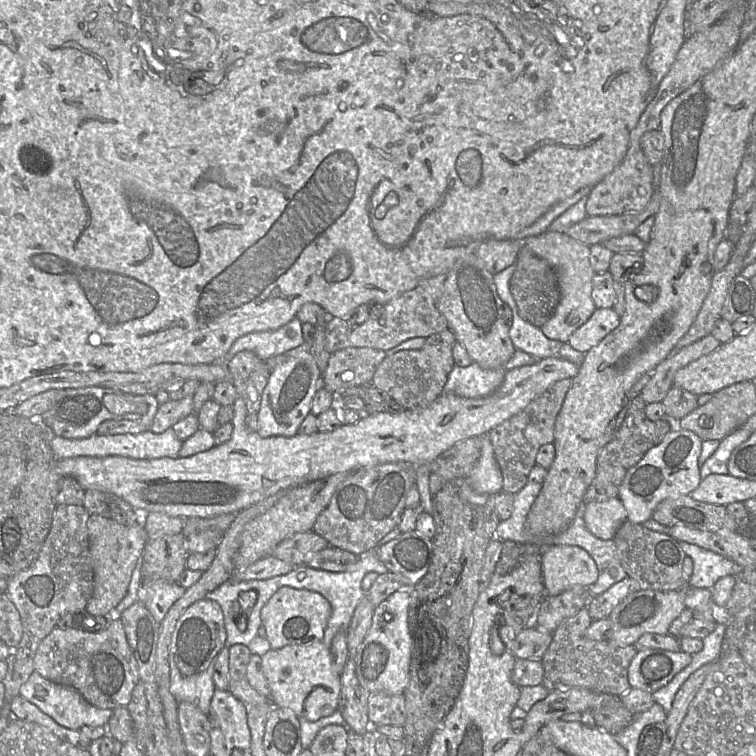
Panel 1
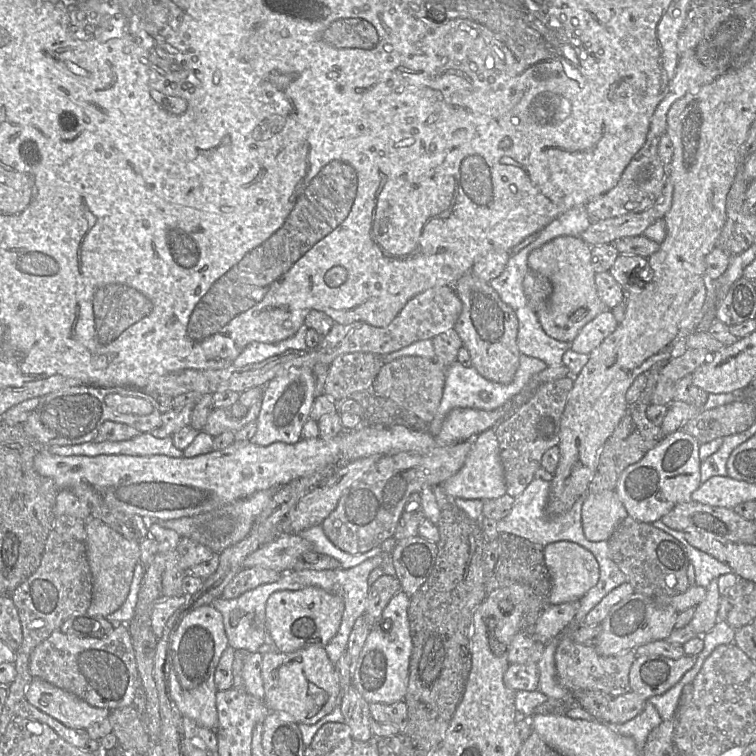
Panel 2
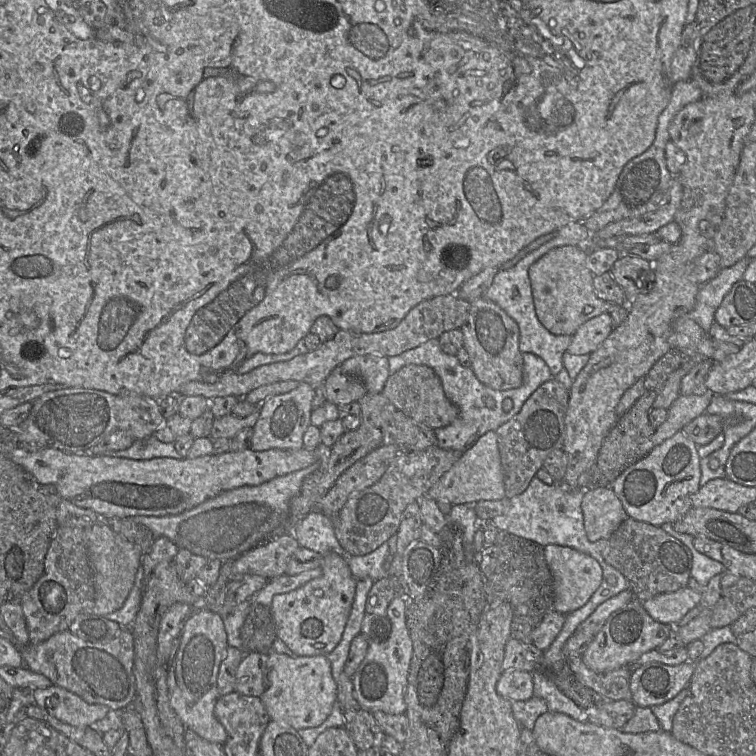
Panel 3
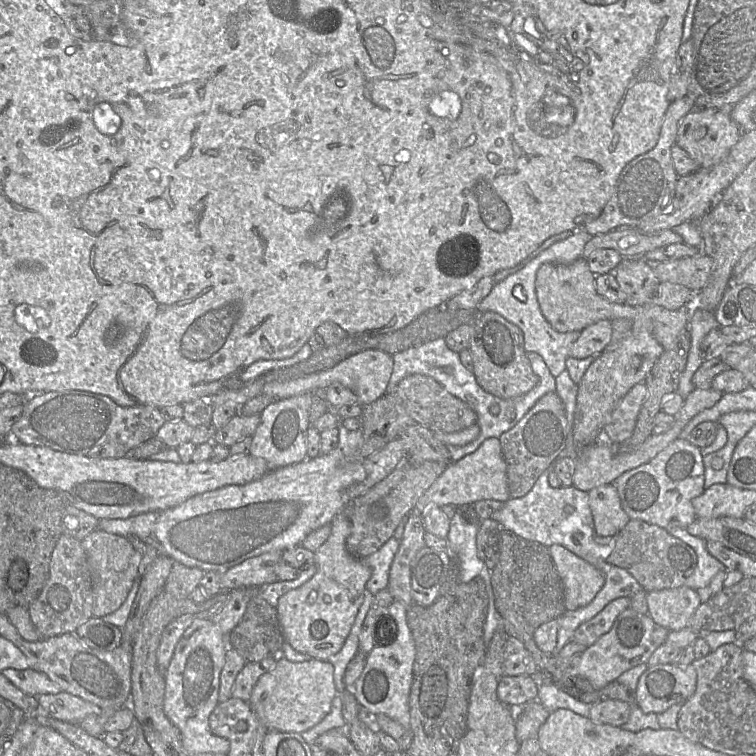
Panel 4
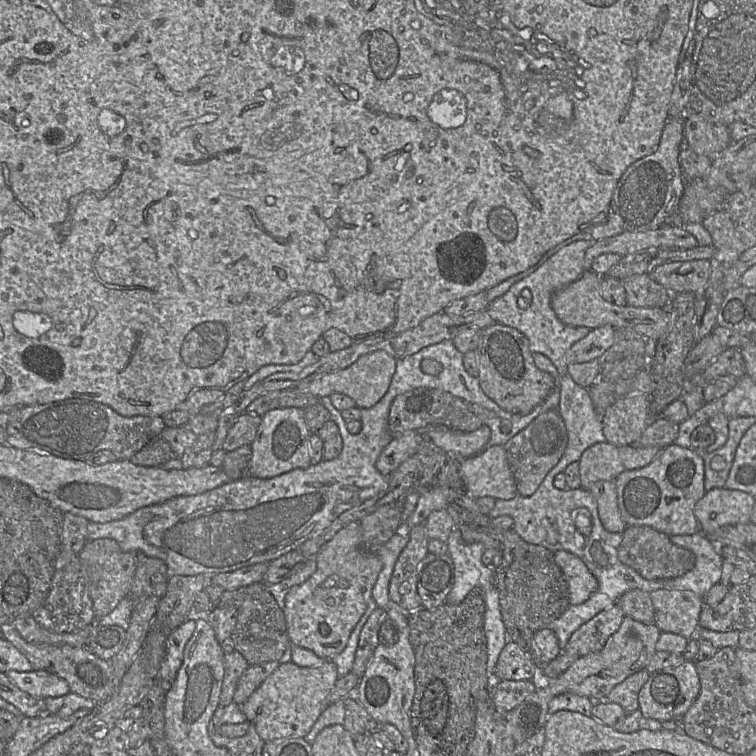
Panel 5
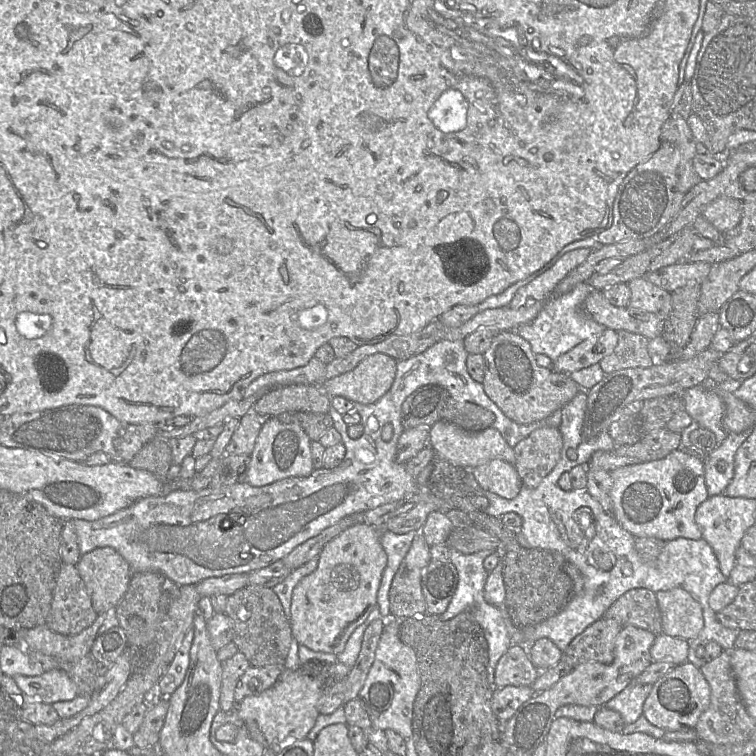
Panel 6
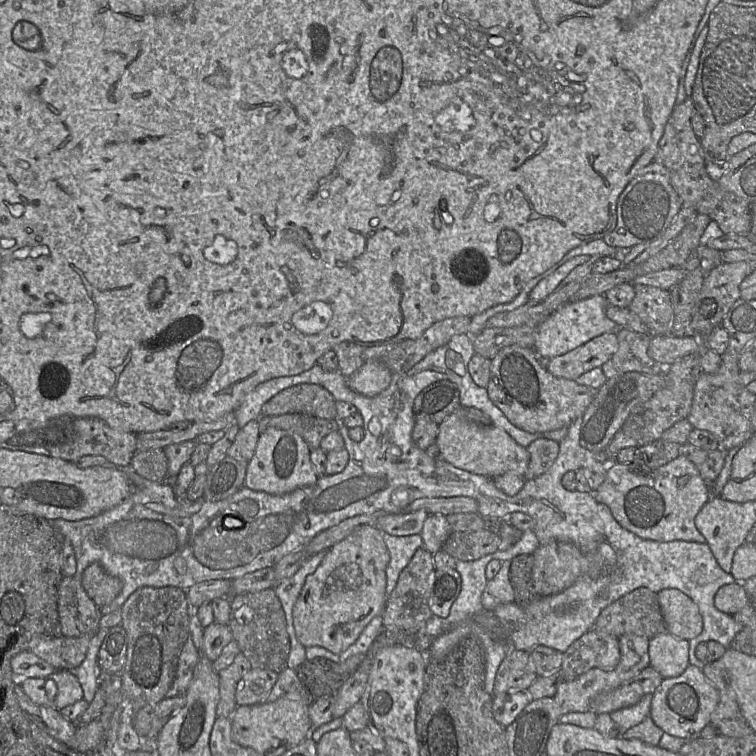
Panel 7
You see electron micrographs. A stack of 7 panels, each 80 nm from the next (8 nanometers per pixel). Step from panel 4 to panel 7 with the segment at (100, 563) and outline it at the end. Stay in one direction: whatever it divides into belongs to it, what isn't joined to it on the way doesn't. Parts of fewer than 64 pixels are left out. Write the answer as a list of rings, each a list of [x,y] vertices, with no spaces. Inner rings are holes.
[[[92,563],[86,567],[82,575],[82,585],[100,608],[110,604],[120,593],[122,581],[110,575],[99,563]]]

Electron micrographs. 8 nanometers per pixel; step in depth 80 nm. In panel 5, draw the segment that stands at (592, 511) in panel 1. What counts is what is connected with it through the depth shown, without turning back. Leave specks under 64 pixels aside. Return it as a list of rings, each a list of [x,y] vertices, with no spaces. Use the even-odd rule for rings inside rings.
[[[597,481],[590,492],[598,505],[598,514],[603,527],[613,533],[623,533],[628,526],[623,520],[618,506],[617,490],[614,481]]]

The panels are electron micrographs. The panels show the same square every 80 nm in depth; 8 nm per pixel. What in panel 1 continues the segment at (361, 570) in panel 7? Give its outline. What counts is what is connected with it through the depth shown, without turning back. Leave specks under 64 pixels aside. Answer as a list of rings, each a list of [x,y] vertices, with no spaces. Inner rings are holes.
[[[283,586],[263,606],[261,621],[271,649],[280,649],[290,645],[322,641],[331,613],[331,604],[322,594]]]

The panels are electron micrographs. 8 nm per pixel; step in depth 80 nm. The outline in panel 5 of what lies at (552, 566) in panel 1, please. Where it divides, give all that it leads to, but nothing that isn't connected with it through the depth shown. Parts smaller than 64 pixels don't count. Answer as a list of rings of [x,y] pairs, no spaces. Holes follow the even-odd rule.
[[[557,550],[553,555],[567,580],[570,605],[579,605],[588,600],[598,588],[595,576],[576,555],[565,550]]]

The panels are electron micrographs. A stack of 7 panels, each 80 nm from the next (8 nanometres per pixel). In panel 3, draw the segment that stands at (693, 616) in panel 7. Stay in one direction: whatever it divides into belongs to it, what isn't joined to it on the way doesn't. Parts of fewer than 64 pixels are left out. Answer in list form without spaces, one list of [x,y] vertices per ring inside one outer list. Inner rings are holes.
[[[686,586],[675,592],[658,594],[642,604],[654,620],[677,626],[681,618],[701,602],[701,598],[701,593]]]

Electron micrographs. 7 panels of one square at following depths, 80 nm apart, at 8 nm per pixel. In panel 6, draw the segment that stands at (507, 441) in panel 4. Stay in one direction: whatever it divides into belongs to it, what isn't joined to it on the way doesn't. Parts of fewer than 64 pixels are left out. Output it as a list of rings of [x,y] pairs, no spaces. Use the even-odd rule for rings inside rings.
[[[541,427],[530,433],[528,437],[517,443],[513,449],[515,453],[515,467],[523,486],[536,488],[558,463],[563,448],[563,437],[556,427]]]

